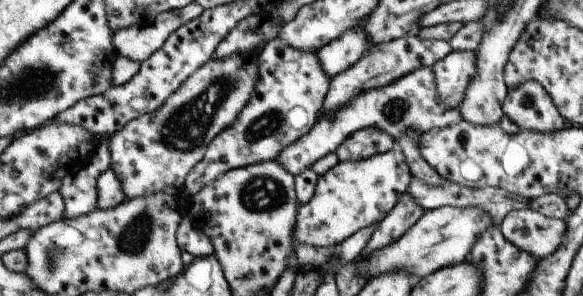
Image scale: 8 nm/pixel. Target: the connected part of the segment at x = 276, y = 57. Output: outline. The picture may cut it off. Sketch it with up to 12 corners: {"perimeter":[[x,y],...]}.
{"perimeter":[[271,39],[231,126],[185,175],[182,198],[273,160],[318,120],[330,77]]}

